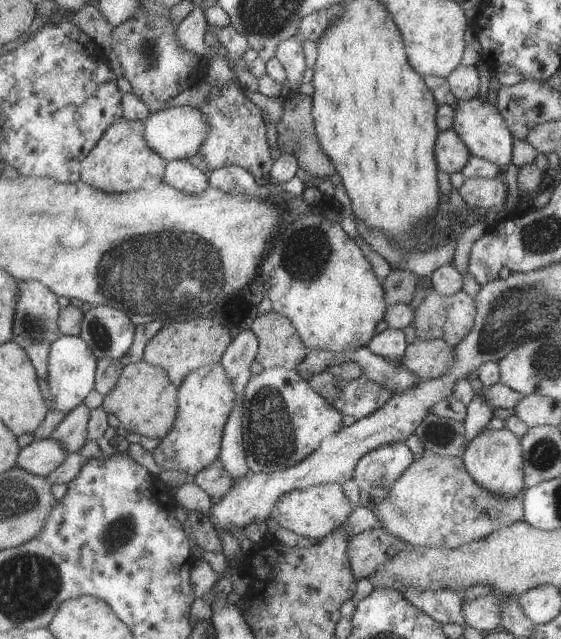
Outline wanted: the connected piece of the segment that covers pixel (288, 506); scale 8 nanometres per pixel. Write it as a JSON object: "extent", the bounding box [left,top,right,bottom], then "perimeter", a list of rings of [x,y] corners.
{"extent":[268,483,353,540],"perimeter":[[[337,483],[318,484],[304,489],[293,489],[275,499],[268,518],[273,518],[281,528],[291,530],[297,536],[312,540],[322,539],[327,533],[342,526],[353,505],[343,495]]]}

